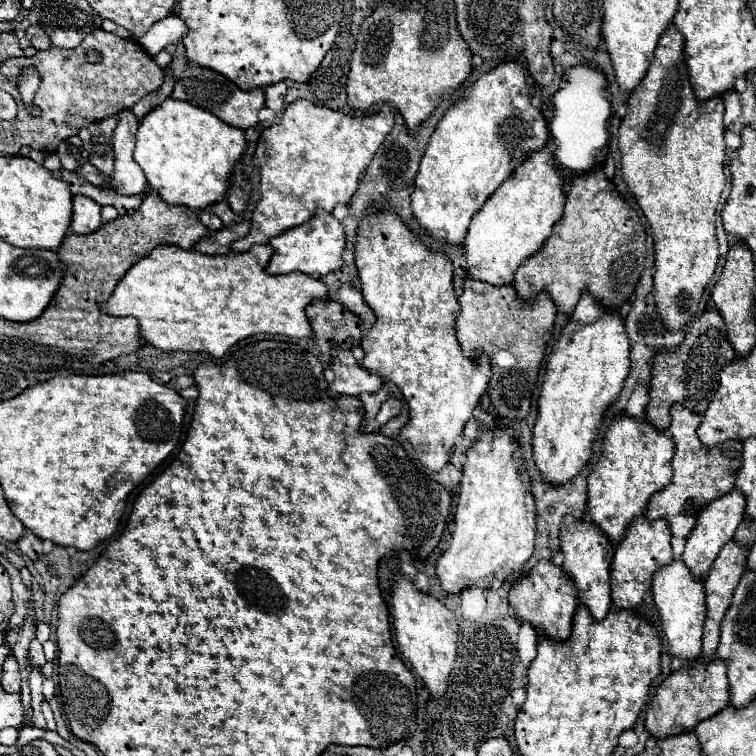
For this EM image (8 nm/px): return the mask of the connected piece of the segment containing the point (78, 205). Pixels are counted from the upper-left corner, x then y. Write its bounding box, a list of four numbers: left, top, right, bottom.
[71,195,101,233]

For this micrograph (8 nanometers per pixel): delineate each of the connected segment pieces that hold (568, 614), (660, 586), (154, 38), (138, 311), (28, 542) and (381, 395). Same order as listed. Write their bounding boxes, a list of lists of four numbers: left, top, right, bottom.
[[509,559,579,641],[653,559,705,665],[139,15,187,57],[103,245,327,359],[17,529,43,559],[359,389,387,423]]

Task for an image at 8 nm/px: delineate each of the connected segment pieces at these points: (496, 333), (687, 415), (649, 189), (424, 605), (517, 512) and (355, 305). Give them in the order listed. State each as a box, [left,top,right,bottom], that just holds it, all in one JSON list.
[[455,277,557,419],[647,403,743,537],[619,27,725,331],[391,577,457,699],[437,425,535,593],[337,283,375,325]]

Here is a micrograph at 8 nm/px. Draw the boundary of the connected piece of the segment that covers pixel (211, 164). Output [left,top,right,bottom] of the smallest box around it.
[135,99,245,209]

